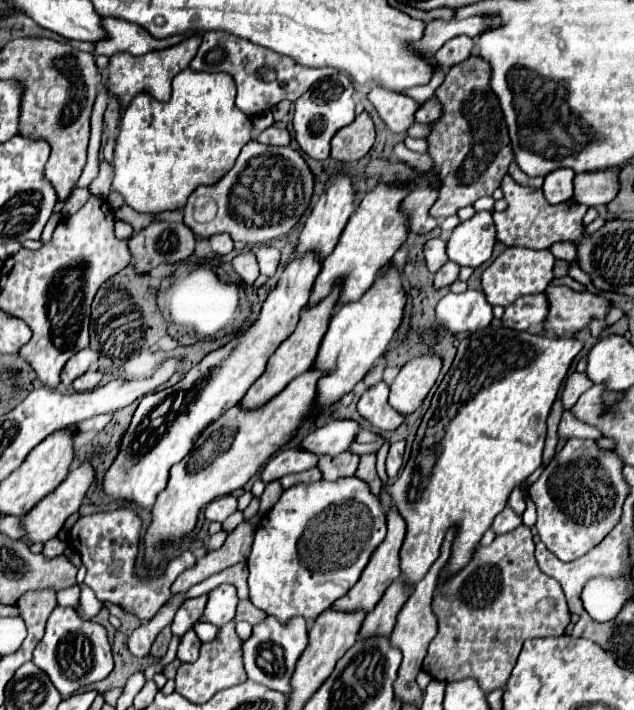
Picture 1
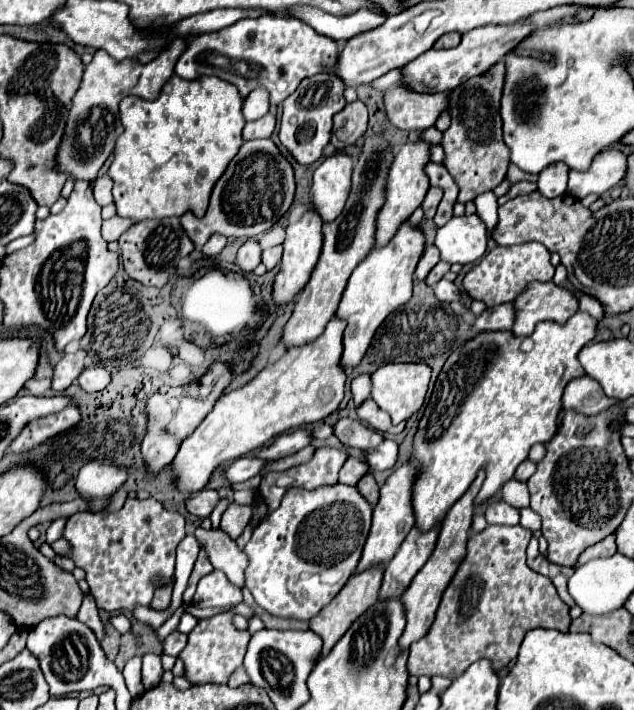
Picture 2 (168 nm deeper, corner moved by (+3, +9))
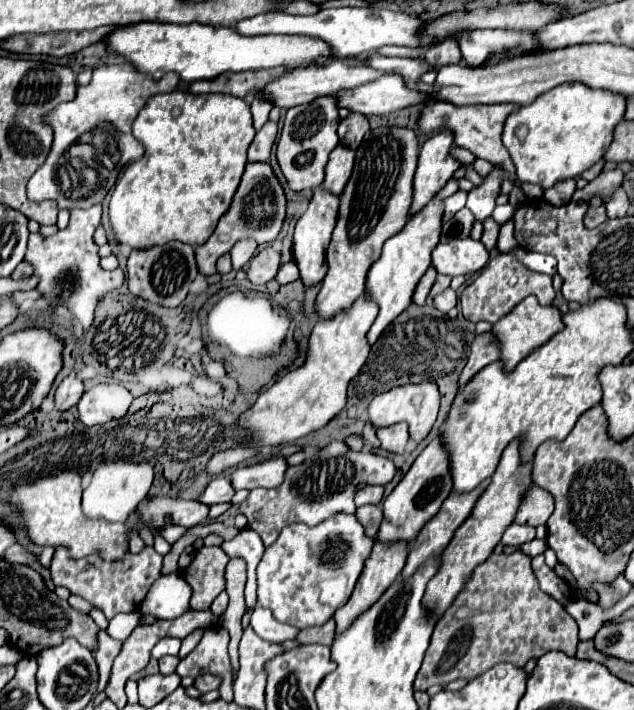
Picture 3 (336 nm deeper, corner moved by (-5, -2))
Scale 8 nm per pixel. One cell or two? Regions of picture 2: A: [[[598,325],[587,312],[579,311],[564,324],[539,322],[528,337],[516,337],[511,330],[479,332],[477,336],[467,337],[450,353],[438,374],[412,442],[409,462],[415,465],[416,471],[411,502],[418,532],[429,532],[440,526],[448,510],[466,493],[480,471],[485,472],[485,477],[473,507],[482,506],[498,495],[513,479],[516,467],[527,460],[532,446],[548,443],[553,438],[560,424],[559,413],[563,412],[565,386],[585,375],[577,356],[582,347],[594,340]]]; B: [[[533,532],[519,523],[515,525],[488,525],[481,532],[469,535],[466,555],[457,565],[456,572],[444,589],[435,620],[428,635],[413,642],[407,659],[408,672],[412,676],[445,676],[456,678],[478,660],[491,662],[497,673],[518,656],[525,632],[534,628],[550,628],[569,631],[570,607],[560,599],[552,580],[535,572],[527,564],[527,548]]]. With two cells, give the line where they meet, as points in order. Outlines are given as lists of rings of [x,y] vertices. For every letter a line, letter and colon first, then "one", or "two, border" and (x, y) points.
A: one
B: one

